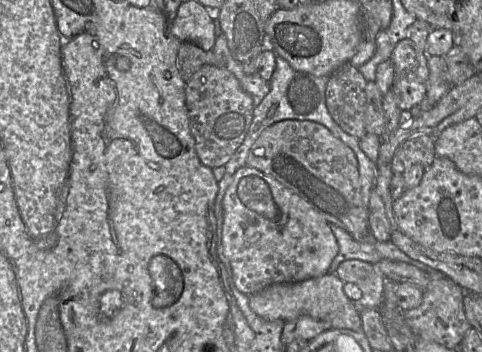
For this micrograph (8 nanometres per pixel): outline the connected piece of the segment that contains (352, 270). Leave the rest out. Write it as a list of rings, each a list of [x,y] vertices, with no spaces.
[[[361,260],[343,261],[336,270],[344,284],[352,283],[361,291],[361,297],[353,300],[356,310],[380,310],[384,301],[385,279],[372,264]]]

